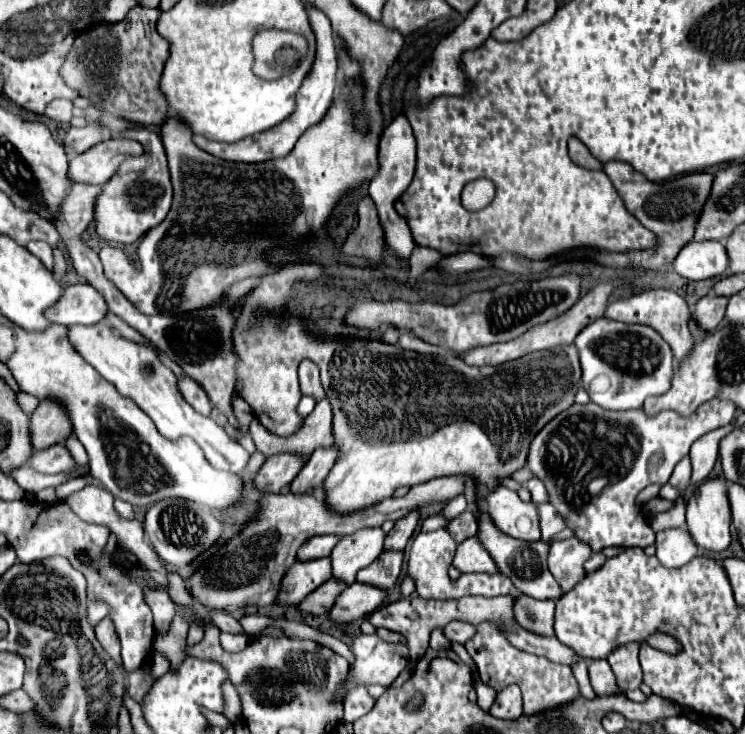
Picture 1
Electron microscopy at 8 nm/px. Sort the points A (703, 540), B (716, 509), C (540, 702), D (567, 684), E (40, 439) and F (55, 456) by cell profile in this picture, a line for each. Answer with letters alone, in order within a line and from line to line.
A B
C D
E
F

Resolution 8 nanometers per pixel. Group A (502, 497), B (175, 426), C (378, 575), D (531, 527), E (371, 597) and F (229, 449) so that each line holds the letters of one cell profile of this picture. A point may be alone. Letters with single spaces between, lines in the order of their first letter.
A D
B F
C
E

